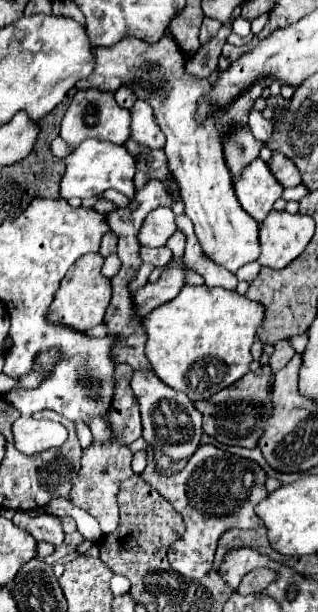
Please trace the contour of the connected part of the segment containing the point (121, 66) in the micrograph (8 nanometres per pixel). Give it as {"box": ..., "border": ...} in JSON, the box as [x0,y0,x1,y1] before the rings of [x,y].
{"box":[76,31,260,273],"border":[[[168,31],[154,45],[136,37],[126,37],[112,47],[96,47],[94,55],[96,69],[76,87],[92,87],[114,93],[118,87],[126,85],[128,89],[134,89],[138,99],[150,101],[156,123],[166,137],[164,153],[168,169],[180,191],[180,199],[186,205],[186,215],[194,223],[196,237],[206,257],[218,265],[224,265],[232,273],[236,273],[236,269],[242,265],[256,261],[260,255],[258,223],[244,213],[234,195],[232,177],[224,163],[220,135],[216,131],[216,121],[212,113],[208,113],[204,121],[196,121],[198,103],[202,97],[206,97],[206,93],[210,93],[212,85],[208,79],[194,77],[186,71],[190,55],[178,47]]]}

